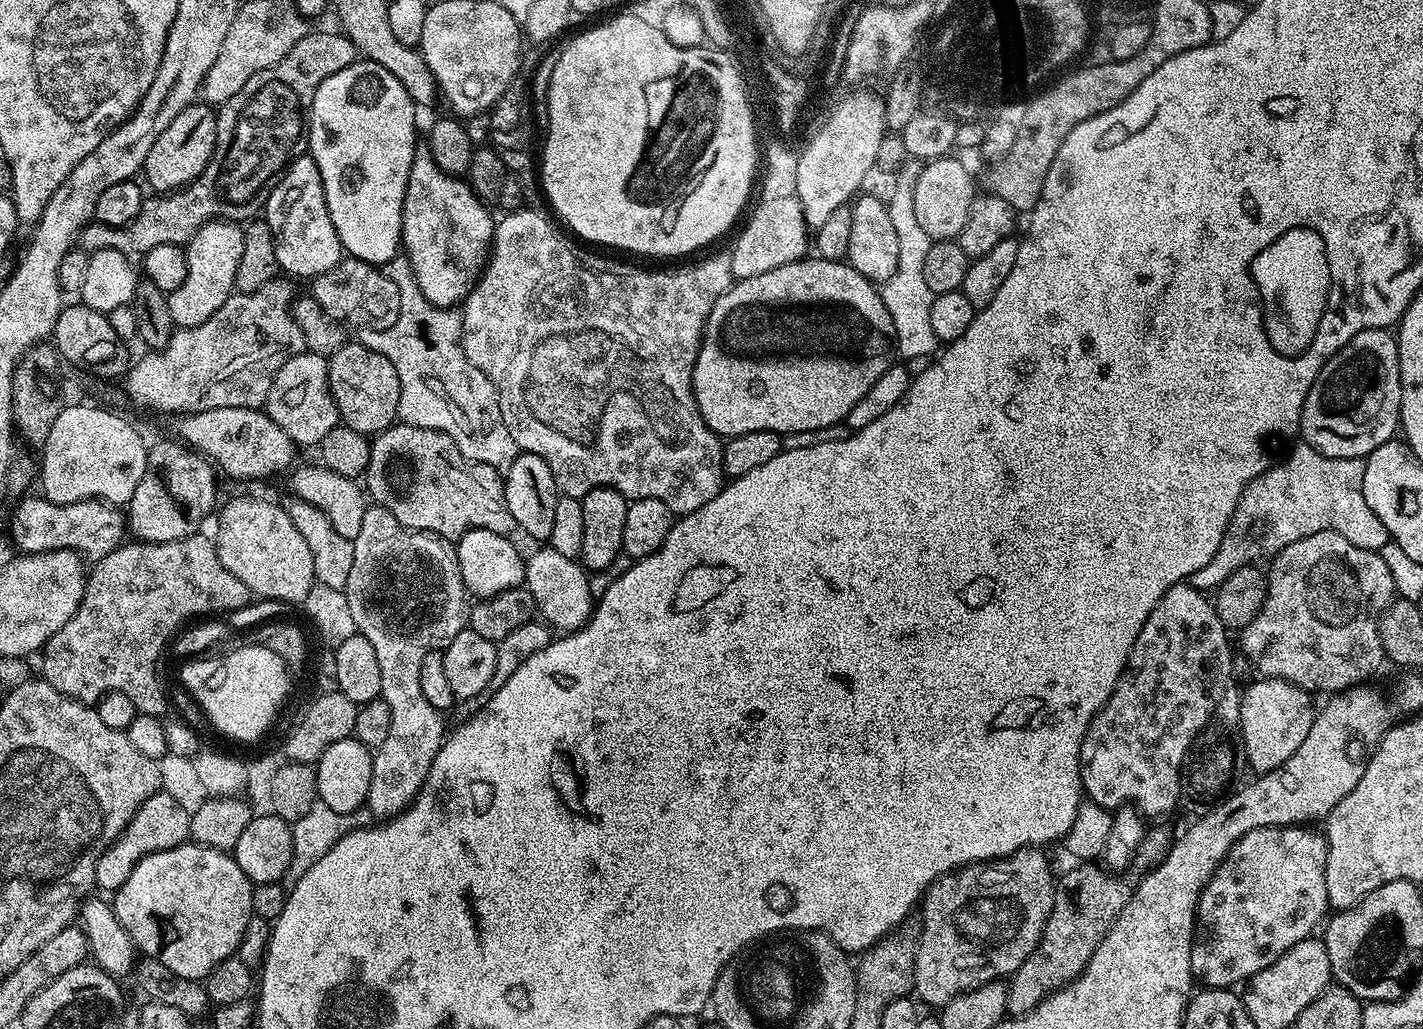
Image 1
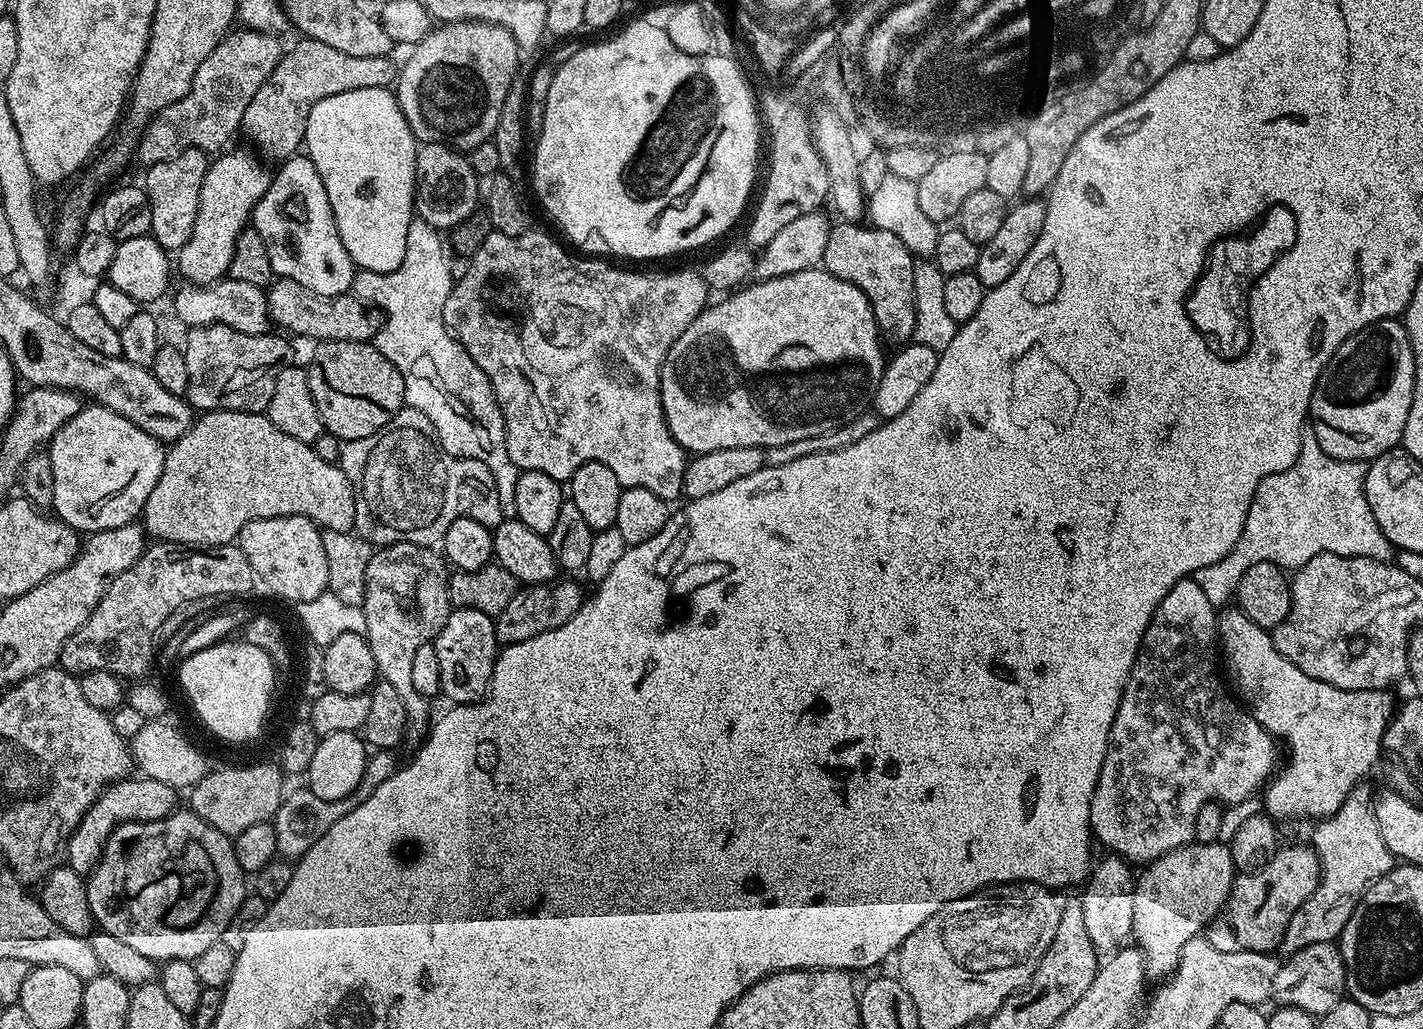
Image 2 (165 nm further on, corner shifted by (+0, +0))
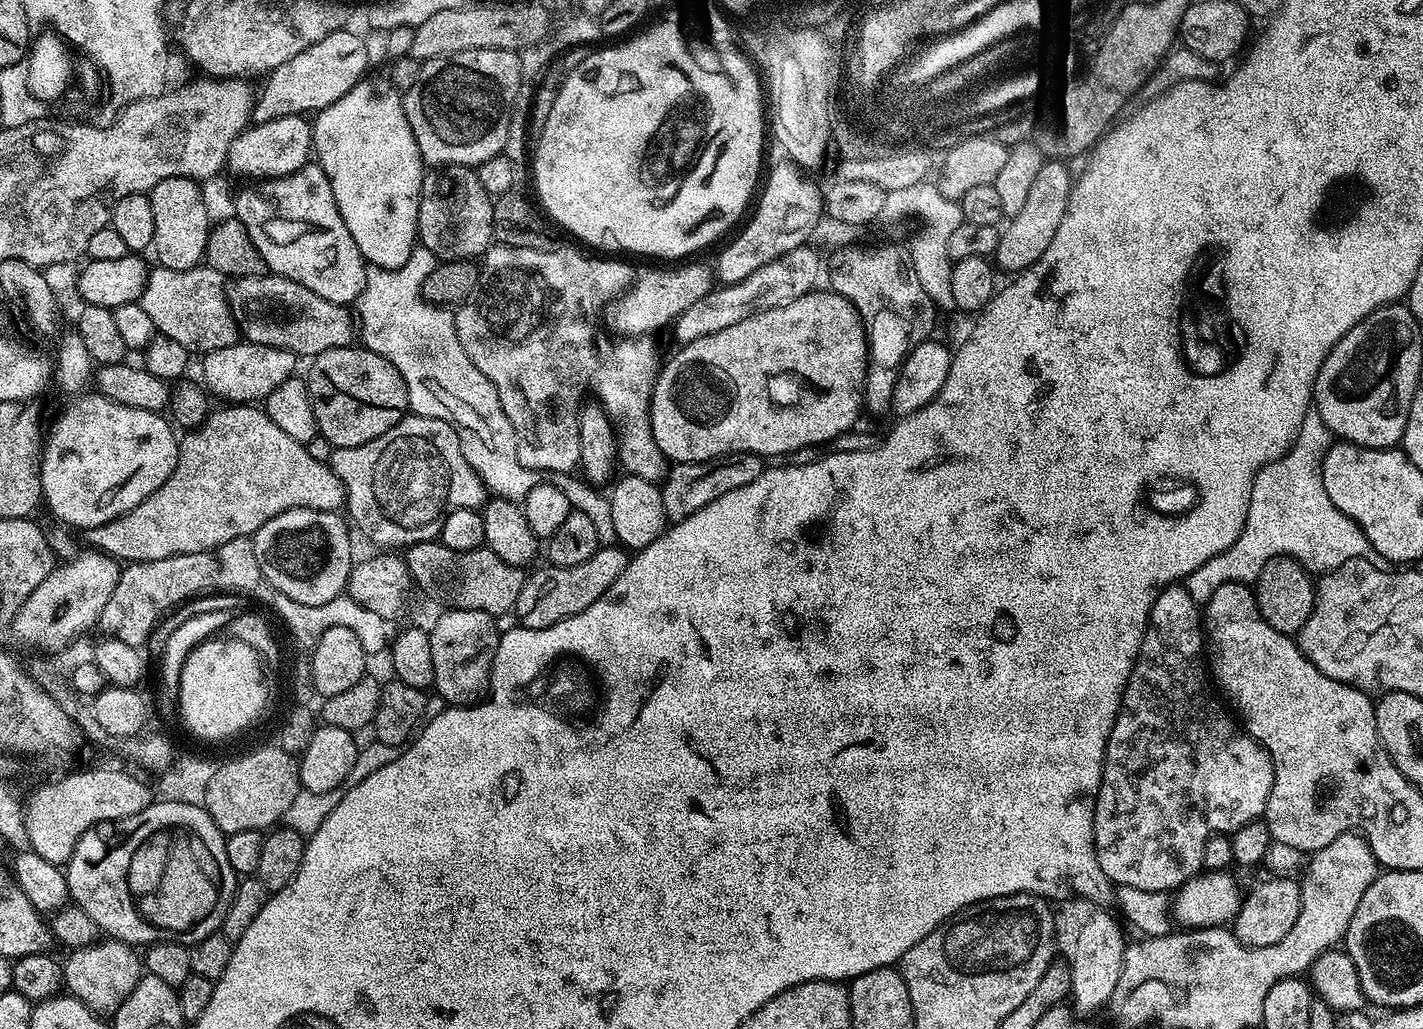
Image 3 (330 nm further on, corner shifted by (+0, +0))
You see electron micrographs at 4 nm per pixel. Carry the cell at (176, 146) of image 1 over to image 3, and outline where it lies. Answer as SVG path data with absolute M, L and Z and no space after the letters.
M181 176L166 178L158 182L158 186L154 186L147 195L154 210L154 238L151 251L156 252L155 263L170 270L201 267L210 227L210 219L203 205L201 185Z

